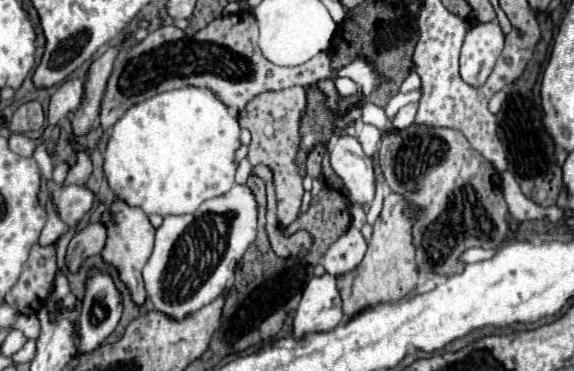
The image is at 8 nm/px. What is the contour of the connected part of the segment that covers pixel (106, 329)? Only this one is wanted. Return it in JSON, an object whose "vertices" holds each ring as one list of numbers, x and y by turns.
{"vertices":[[92,274,82,298,80,316,80,352,100,348,120,322,122,302,108,274]]}

